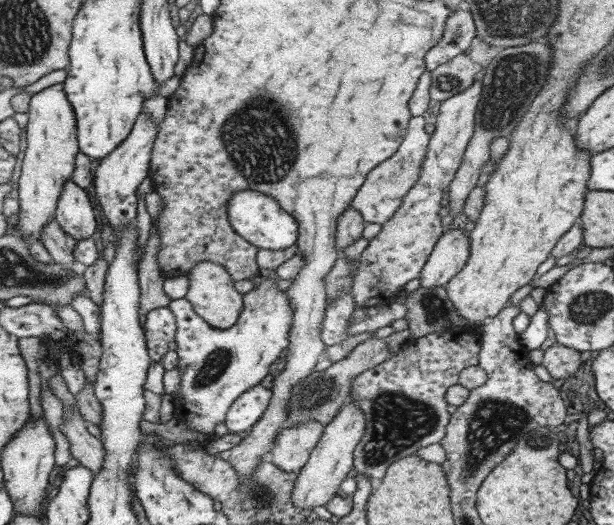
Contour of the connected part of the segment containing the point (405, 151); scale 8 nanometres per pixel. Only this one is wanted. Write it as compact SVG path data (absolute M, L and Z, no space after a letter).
M427 115L412 116L409 121L407 133L402 144L392 157L379 163L363 181L356 195L352 198L350 206L360 213L368 223L386 223L400 207L403 197L412 189L412 186L421 176L423 161L425 160L431 135L425 131Z

